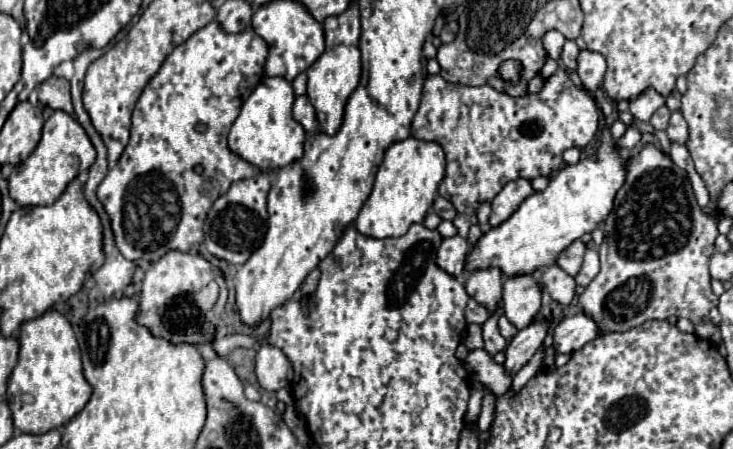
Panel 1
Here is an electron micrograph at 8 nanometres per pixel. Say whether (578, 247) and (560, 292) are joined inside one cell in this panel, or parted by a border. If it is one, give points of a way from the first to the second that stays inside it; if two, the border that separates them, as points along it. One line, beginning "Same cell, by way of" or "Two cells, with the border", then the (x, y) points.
Two cells, with the border (557, 263), (561, 268), (563, 268), (563, 270), (565, 270), (565, 272), (567, 272), (567, 274), (569, 274), (569, 276), (575, 277)

